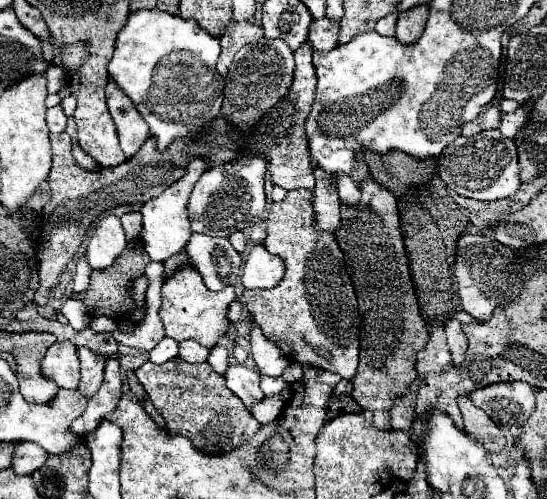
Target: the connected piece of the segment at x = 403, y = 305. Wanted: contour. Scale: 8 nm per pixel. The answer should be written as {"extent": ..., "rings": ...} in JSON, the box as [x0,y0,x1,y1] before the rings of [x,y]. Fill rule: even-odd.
{"extent":[336,178,426,430],"rings":[[[366,178],[360,186],[360,192],[362,198],[358,206],[348,208],[342,204],[342,226],[336,232],[336,240],[344,254],[362,316],[360,366],[354,378],[352,394],[364,410],[374,414],[372,426],[376,430],[392,430],[390,410],[394,400],[408,394],[410,384],[416,380],[416,354],[426,346],[426,342],[410,342],[406,336],[402,336],[404,312],[420,312],[420,304],[406,256],[398,200],[374,178]]]}

